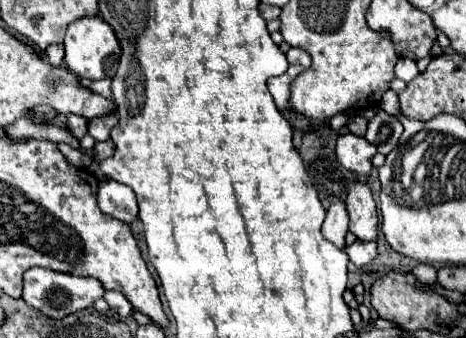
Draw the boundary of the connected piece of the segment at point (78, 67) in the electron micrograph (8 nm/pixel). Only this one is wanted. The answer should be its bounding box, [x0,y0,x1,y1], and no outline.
[65,16,121,80]

